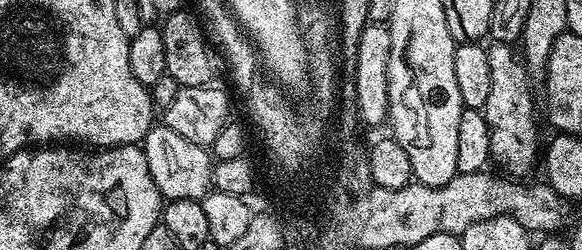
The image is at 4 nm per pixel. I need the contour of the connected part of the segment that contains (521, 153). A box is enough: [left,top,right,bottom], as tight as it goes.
[484,42,540,177]

